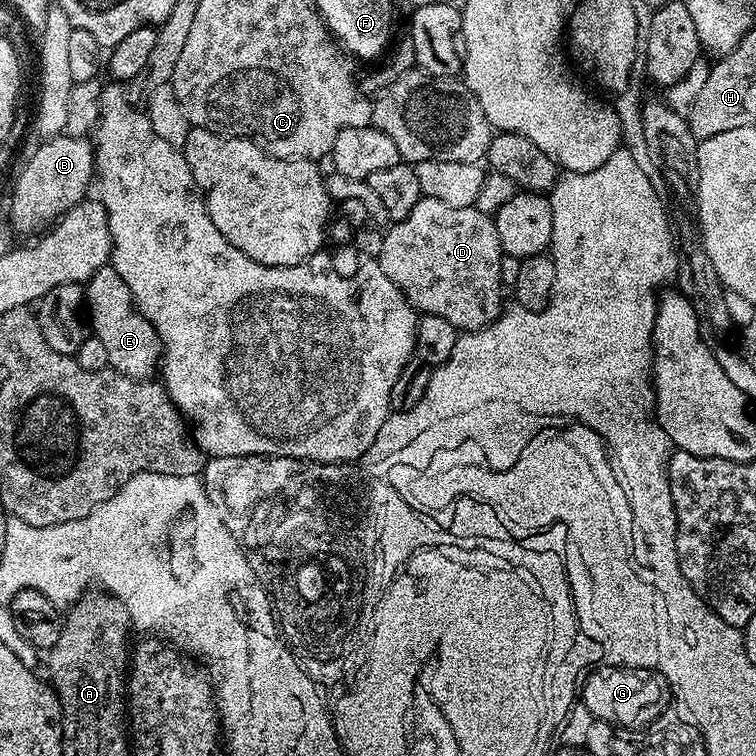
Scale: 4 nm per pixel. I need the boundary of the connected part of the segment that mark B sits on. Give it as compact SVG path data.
M50 136L39 141L24 169L16 176L16 189L12 192L12 216L10 227L13 233L36 232L69 212L75 204L81 204L89 195L88 187L94 184L96 154L88 136Z

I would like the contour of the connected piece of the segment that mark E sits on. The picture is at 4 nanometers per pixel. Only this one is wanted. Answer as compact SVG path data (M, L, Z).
M105 266L88 279L86 316L98 342L106 346L106 358L115 371L124 372L135 380L146 380L159 369L162 349L158 334L152 323L136 308L134 298L130 294L130 286L126 286L118 270Z

